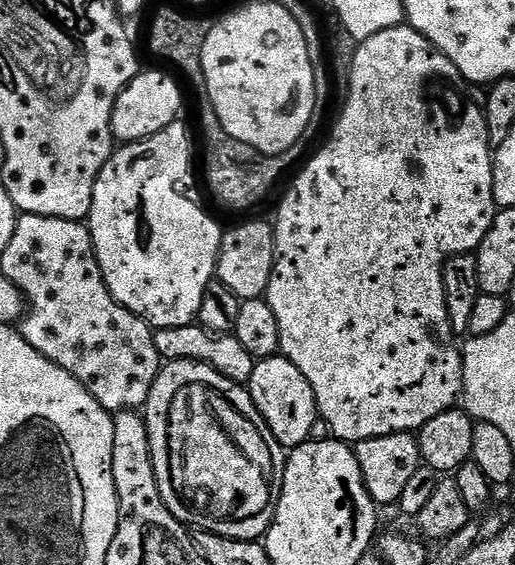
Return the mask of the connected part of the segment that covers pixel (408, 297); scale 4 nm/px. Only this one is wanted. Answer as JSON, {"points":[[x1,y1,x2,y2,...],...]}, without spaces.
{"points":[[408,23,396,25,387,31,379,31,379,35,371,35,371,39,360,42,356,48,357,50,353,53,353,62,349,65,349,94,345,97,345,106,341,109,341,118,338,119,337,126,333,129,333,138,309,162,307,162,308,160,304,162,304,165,306,164,305,170,294,179,293,186,286,191,285,198,282,199,281,206,277,209,277,221,275,220,275,224,273,225,275,263,273,264,273,274,269,280,269,288,267,290,269,306,271,307,271,311,275,311,275,320,279,322,279,339,281,340,280,356,285,357,291,363,295,363,295,367,299,367,299,371,303,371,303,379,307,379,307,383,311,383,311,391,315,391,319,416,329,425,330,434,336,440,346,443,366,441,367,439,375,439,376,437,391,435,392,433,413,433,414,431,420,431,426,423,431,419,435,419,435,415,454,408,458,404,461,397,463,353,460,348,456,349,453,346,455,334,453,328,449,325,449,316,447,315,447,307,445,306,443,271,445,270,445,263,450,261,452,257,457,257,461,253,473,253,480,247,483,243,483,235,487,235,487,231,499,211,497,200,493,194,493,153,491,152,489,143,489,132,487,131,485,114,482,109,475,107,465,98,465,94,462,92,463,78,460,71,455,67,455,63,451,63,451,59,447,59,447,55,443,55,440,51,433,48,433,45,424,35,419,31,415,31,412,25]]}

